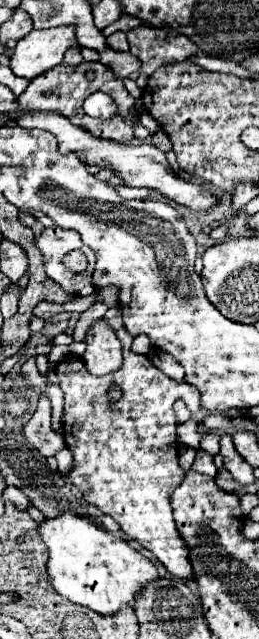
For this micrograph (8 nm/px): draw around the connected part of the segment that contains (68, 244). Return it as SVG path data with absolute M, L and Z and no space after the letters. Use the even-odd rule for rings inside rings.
M53 225L43 229L39 235L35 235L35 245L45 259L47 277L57 285L61 285L63 291L67 291L69 295L77 295L85 285L91 285L95 255L83 245L79 233ZM73 249L81 249L89 261L87 269L81 273L73 273L63 265L63 257Z

